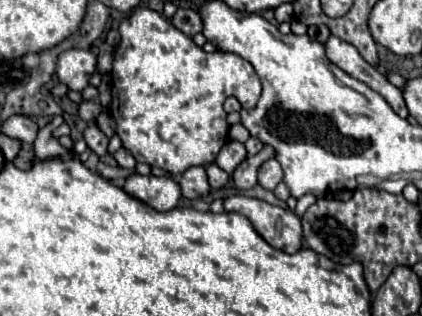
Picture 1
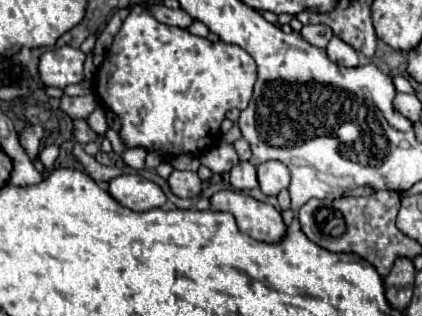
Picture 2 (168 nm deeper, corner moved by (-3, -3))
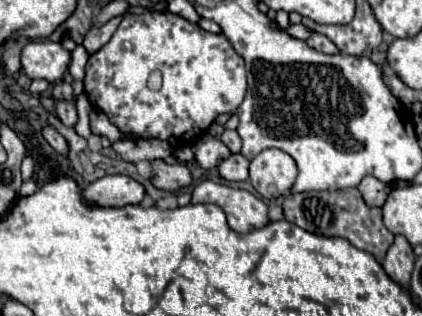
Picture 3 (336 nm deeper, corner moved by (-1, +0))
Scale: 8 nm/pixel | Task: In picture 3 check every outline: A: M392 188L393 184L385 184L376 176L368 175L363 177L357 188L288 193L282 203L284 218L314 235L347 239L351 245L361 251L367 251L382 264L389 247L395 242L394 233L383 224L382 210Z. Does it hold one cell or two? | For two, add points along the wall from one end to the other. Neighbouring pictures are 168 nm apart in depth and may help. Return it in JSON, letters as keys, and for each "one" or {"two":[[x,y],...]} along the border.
{"A":{"two":[[357,188],[362,198],[369,205],[381,207]]}}

